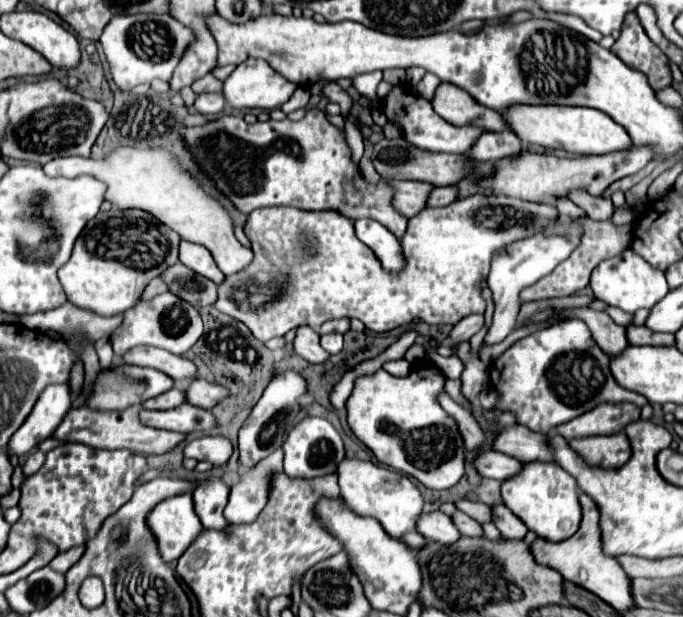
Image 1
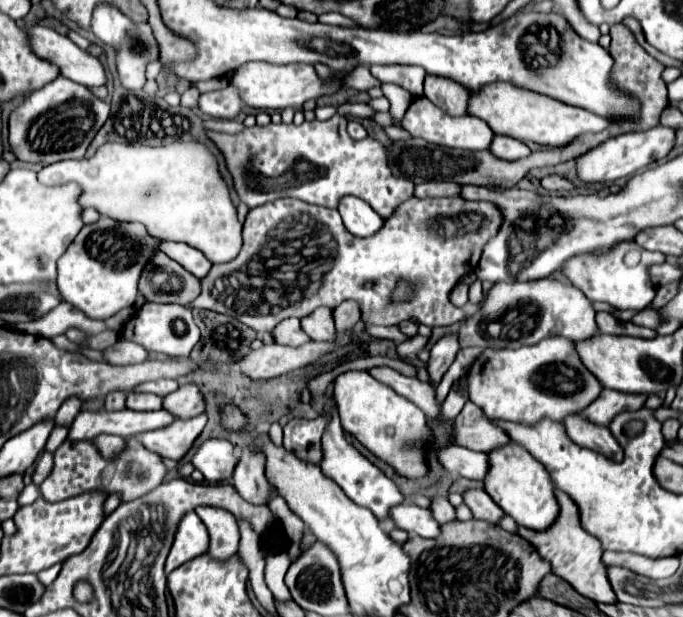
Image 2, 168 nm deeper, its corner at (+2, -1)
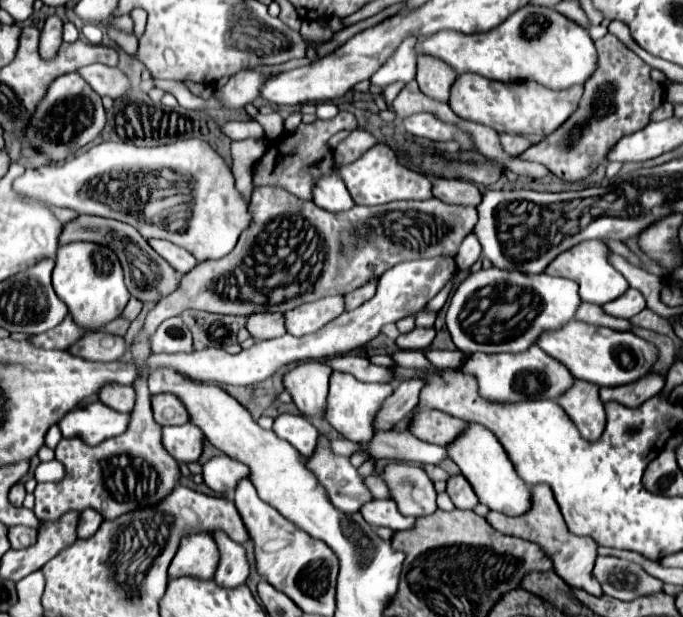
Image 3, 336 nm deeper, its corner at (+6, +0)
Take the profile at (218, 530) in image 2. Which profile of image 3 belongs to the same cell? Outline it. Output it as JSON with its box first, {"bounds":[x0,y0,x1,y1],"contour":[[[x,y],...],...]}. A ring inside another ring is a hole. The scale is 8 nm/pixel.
{"bounds":[213,531,249,587],"contour":[[[223,531],[213,533],[213,539],[219,547],[221,561],[215,573],[215,583],[221,587],[241,587],[249,577],[249,563],[245,557],[245,549],[231,541]]]}

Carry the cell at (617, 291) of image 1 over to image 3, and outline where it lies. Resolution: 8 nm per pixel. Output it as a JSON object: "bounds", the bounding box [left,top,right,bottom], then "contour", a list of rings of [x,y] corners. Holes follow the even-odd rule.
{"bounds":[545,241,629,305],"contour":[[[585,241],[585,243],[579,243],[577,247],[571,247],[569,251],[563,251],[561,255],[557,255],[557,259],[553,259],[553,263],[549,263],[545,273],[575,281],[579,285],[581,301],[595,303],[595,305],[605,305],[613,299],[621,297],[629,289],[627,279],[607,263],[607,253],[609,253],[609,249],[607,249],[605,243]]]}

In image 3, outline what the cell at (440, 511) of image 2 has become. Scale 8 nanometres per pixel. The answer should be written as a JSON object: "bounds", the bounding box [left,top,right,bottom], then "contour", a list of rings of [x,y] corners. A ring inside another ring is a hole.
{"bounds":[381,463,437,517],"contour":[[[389,463],[381,477],[387,483],[389,495],[397,503],[397,509],[401,509],[401,515],[423,517],[437,511],[437,493],[431,479],[419,465]]]}

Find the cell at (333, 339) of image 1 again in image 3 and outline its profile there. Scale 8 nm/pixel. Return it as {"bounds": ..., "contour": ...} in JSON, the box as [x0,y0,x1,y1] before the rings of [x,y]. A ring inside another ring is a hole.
{"bounds":[283,297,345,337],"contour":[[[325,297],[313,303],[303,303],[283,313],[285,329],[293,337],[303,337],[313,331],[319,331],[321,327],[325,327],[325,323],[333,321],[343,311],[345,311],[343,297]]]}

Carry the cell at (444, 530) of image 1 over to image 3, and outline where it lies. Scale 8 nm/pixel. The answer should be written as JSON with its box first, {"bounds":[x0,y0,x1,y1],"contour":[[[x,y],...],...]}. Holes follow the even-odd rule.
{"bounds":[361,499,413,531],"contour":[[[373,499],[361,507],[361,515],[369,525],[389,527],[393,531],[405,531],[413,527],[413,517],[405,517],[397,511],[397,505],[391,499]]]}

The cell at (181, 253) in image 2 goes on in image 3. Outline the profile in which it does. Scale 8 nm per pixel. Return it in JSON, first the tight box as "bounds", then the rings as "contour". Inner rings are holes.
{"bounds":[149,239,197,275],"contour":[[[149,239],[149,245],[151,245],[163,259],[167,259],[167,263],[169,263],[175,271],[179,271],[181,275],[189,273],[189,271],[197,265],[195,257],[193,257],[189,251],[177,247],[177,245],[169,243],[169,241],[163,241],[163,239]]]}

